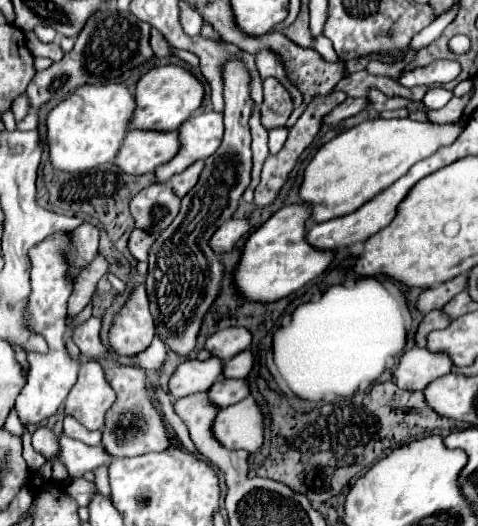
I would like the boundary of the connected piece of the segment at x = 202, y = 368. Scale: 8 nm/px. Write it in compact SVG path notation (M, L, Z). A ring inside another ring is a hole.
M212 356L208 360L186 360L170 378L170 392L174 398L208 392L222 376L222 360Z

